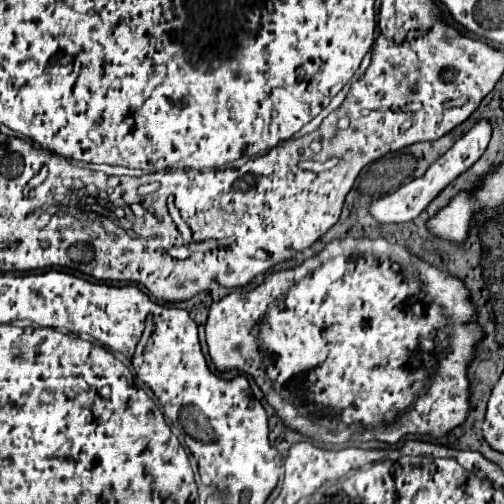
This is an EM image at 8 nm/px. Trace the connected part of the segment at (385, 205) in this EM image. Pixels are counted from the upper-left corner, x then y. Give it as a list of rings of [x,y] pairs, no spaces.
[[[480,118],[470,132],[466,132],[460,140],[456,140],[456,144],[444,154],[440,156],[428,170],[424,176],[420,178],[414,178],[412,182],[408,184],[402,184],[398,190],[394,190],[392,194],[386,194],[378,200],[372,200],[370,206],[368,206],[368,212],[374,220],[378,220],[380,224],[392,224],[392,222],[408,222],[412,218],[416,218],[428,204],[434,196],[438,196],[458,174],[466,172],[486,150],[488,142],[490,142],[490,136],[492,136],[492,122],[488,118]]]

